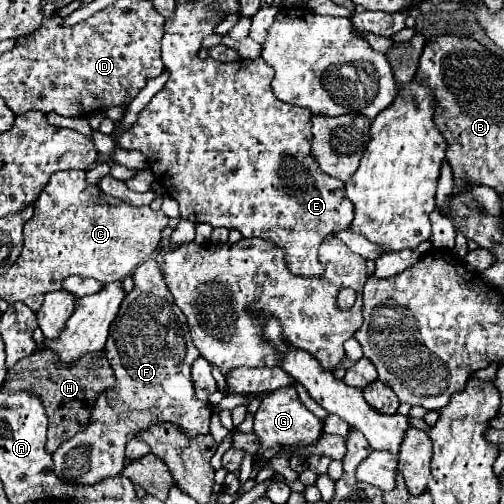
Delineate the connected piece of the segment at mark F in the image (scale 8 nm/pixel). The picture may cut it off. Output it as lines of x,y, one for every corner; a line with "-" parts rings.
155,260
141,264
133,274
133,282
135,282
135,288
123,298
119,314
113,320
113,326
109,330
109,338
105,344
105,354
115,372
117,384
95,400
91,416
89,416
89,424
85,426
85,430
65,440
65,444
61,444
57,452
53,454
55,474
59,478
65,478
65,482
93,484
93,482
99,482
101,478
121,474
121,470
125,468
125,444
137,438
143,430
149,430
153,424
165,424
165,422
175,424
177,428
181,428
181,432
187,438
209,434
211,406
201,402
195,396
193,382
191,382
191,364
195,362
195,358
199,358
199,354
189,338
185,314
181,314
181,310
175,306
169,290
165,290
165,282
161,278
161,270

